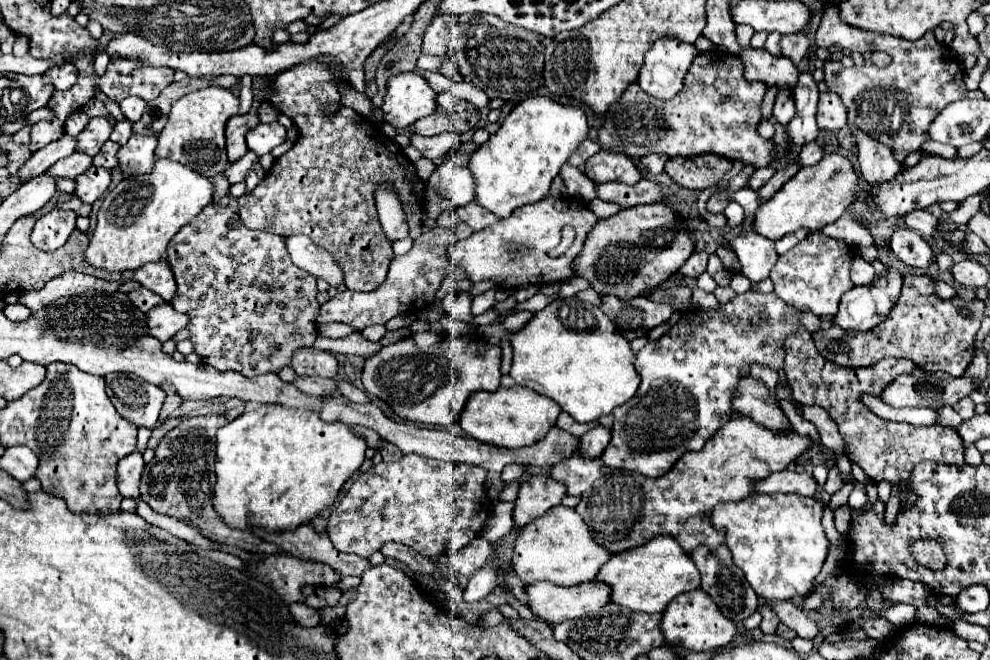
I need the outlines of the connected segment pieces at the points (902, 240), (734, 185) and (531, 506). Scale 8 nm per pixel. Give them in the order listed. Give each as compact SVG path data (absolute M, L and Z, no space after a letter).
M897 229L889 241L893 253L911 267L927 267L933 261L931 247L911 229Z
M745 165L731 181L729 181L729 191L737 191L737 189L743 189L745 187L745 183L749 181L749 177L753 175L753 171L755 171L755 167L753 165Z
M533 475L529 477L515 499L513 521L515 525L523 527L533 519L547 513L551 507L559 505L565 495L565 485L551 479L549 475Z

